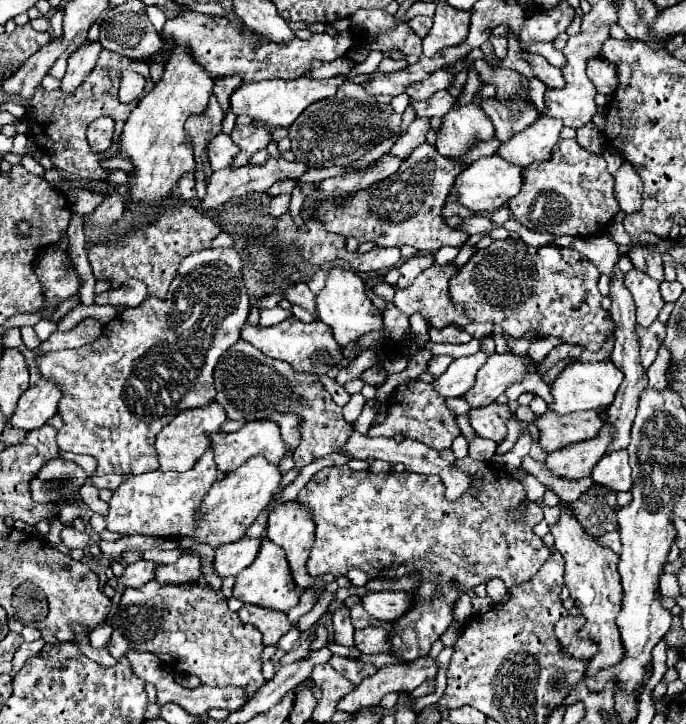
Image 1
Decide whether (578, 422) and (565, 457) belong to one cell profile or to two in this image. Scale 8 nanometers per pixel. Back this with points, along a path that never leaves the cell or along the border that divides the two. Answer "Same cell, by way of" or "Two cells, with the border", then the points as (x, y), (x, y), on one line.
Two cells, with the border (549, 453), (555, 452), (574, 442), (595, 438), (600, 433), (600, 430), (603, 429), (604, 420)

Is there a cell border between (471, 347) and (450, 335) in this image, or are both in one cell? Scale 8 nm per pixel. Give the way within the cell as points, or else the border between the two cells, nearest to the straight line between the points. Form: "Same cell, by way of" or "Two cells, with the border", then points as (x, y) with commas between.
Two cells, with the border (430, 341), (438, 344), (449, 343), (460, 345), (468, 344), (468, 342), (471, 342), (474, 339)

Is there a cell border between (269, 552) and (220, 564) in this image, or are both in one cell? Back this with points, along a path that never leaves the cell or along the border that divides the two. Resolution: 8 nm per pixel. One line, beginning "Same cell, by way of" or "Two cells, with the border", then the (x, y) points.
Two cells, with the border (235, 577), (242, 570), (244, 570), (244, 568), (251, 566), (252, 562), (255, 562), (256, 556), (259, 554), (261, 539)

